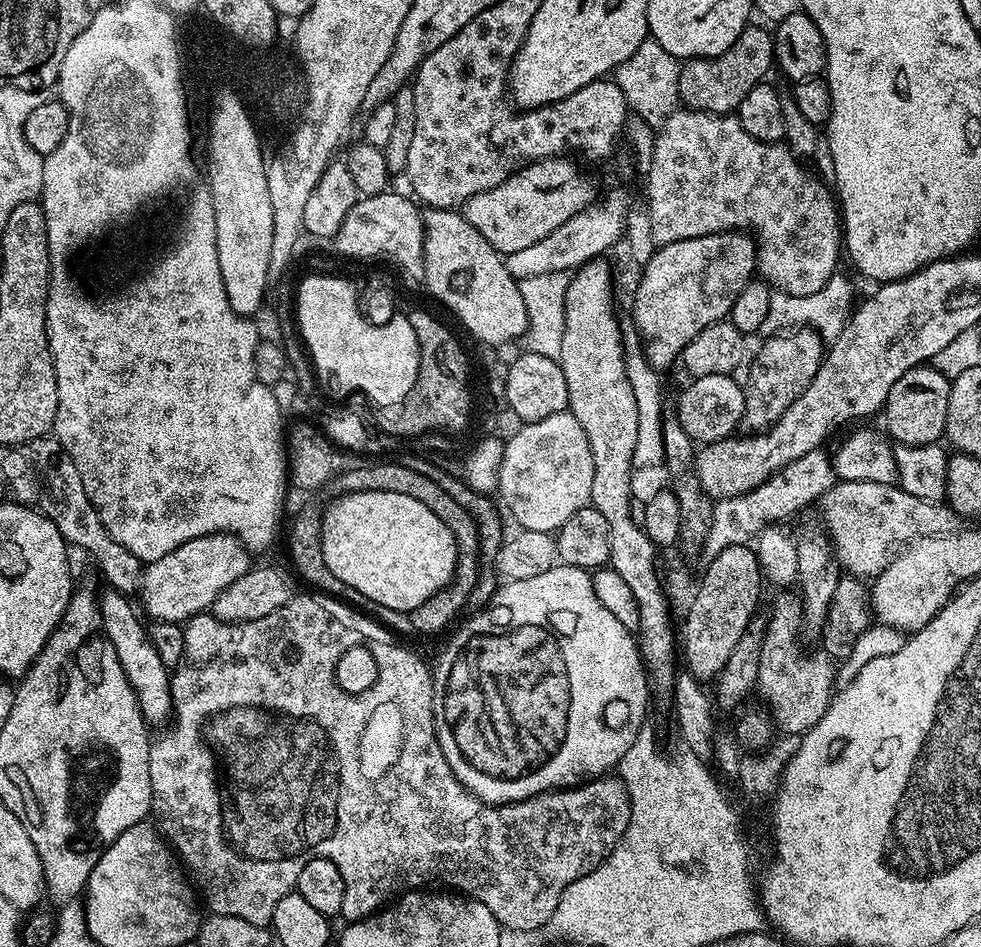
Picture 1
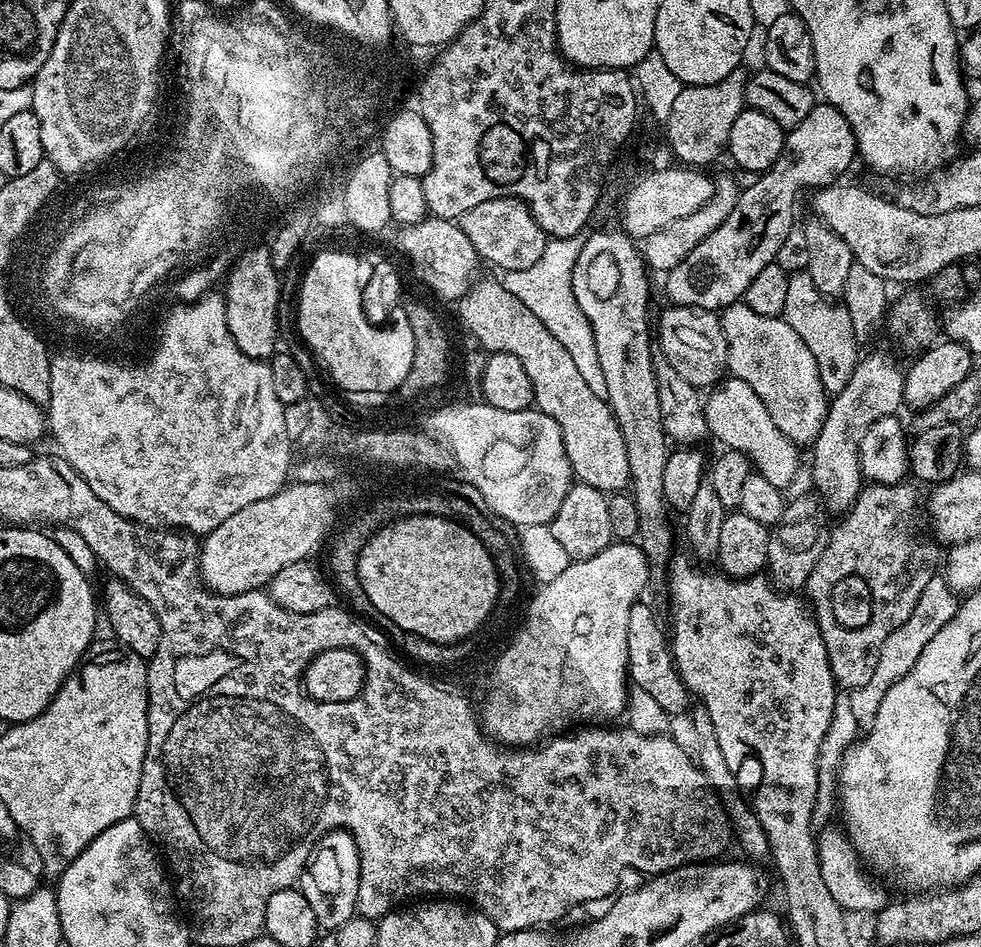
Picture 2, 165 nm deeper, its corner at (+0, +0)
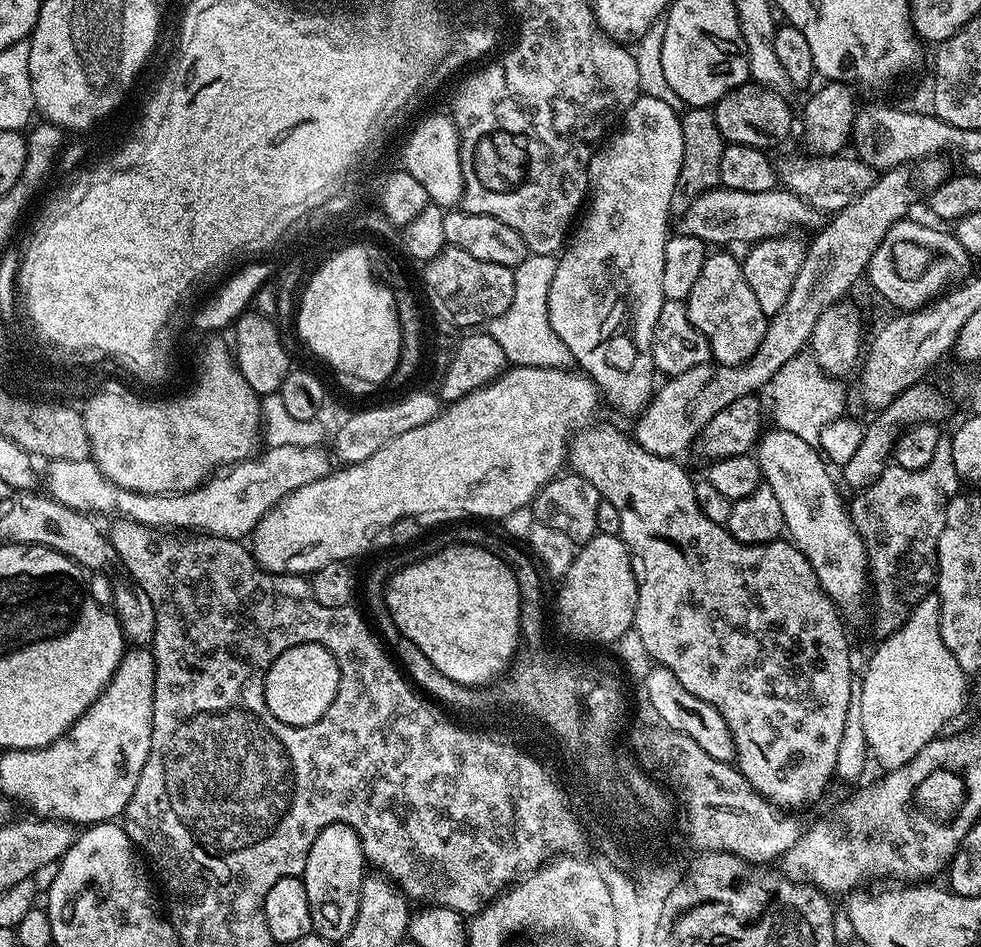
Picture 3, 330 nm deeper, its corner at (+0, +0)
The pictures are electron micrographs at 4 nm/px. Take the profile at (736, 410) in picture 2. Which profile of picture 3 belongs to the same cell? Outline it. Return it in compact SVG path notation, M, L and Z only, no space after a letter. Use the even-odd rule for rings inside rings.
M773 427L771 431L761 435L754 455L760 463L763 483L774 490L778 506L782 506L787 535L810 562L821 590L832 603L852 604L863 592L869 591L870 569L868 551L852 521L846 500L840 497L828 473L829 465L813 445L784 429Z

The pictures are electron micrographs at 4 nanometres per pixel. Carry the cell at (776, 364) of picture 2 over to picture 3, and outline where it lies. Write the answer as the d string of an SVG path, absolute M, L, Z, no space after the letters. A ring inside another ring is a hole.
M709 251L702 274L698 274L698 282L694 282L686 303L688 317L710 342L712 360L716 364L742 364L758 350L768 330L769 317L758 306L758 298L754 298L754 290L750 290L744 277L741 261L728 252L731 251Z

